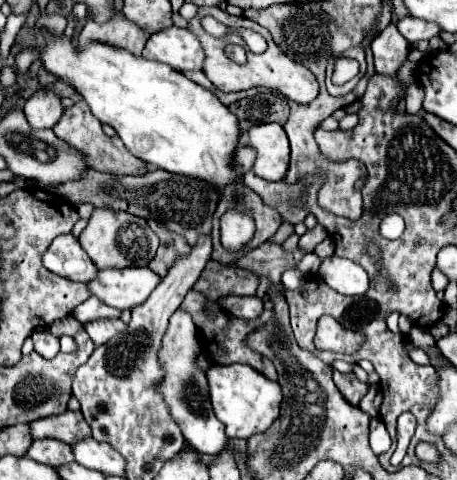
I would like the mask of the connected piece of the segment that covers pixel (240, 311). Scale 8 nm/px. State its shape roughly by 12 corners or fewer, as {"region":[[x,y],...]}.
{"region":[[222,297],[234,317],[258,319],[264,303],[258,297]]}

